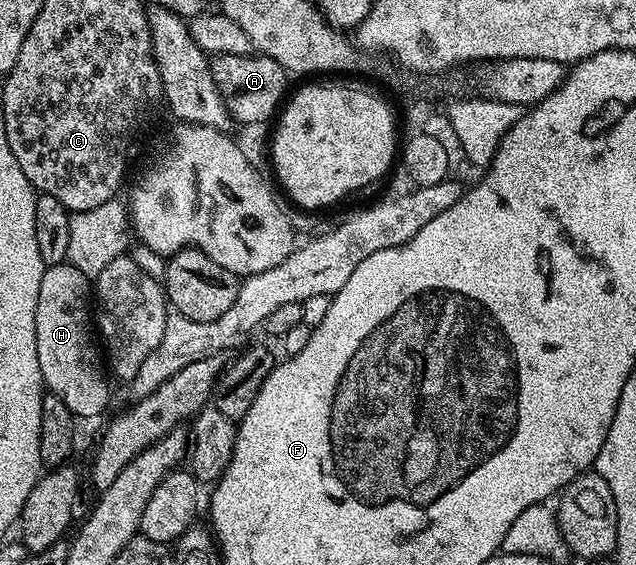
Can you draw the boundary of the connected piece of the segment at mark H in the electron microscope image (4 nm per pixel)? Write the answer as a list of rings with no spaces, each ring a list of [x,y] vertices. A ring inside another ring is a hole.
[[[69,263],[47,265],[40,279],[40,299],[36,303],[36,355],[40,359],[43,386],[64,399],[68,411],[72,411],[78,419],[98,417],[110,405],[111,378],[104,368],[104,357],[99,346],[96,341],[94,346],[94,341],[90,338],[90,329],[92,333],[91,278]]]

